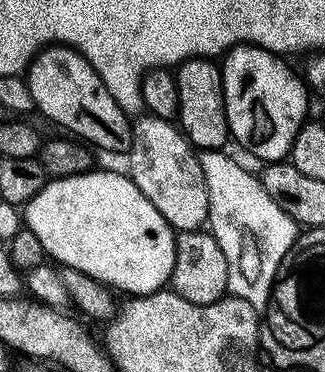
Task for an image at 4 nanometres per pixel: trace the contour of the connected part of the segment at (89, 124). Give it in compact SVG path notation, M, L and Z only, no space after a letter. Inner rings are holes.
M54 44L41 49L33 57L33 61L29 64L27 79L34 109L38 113L41 111L51 123L58 124L61 127L58 129L64 130L70 137L76 138L94 149L100 150L102 148L105 152L128 153L133 141L133 125L130 113L121 109L119 102L115 102L115 98L111 98L111 90L107 90L107 86L103 86L103 78L94 70L91 62L87 62L87 58L80 56L71 47Z

